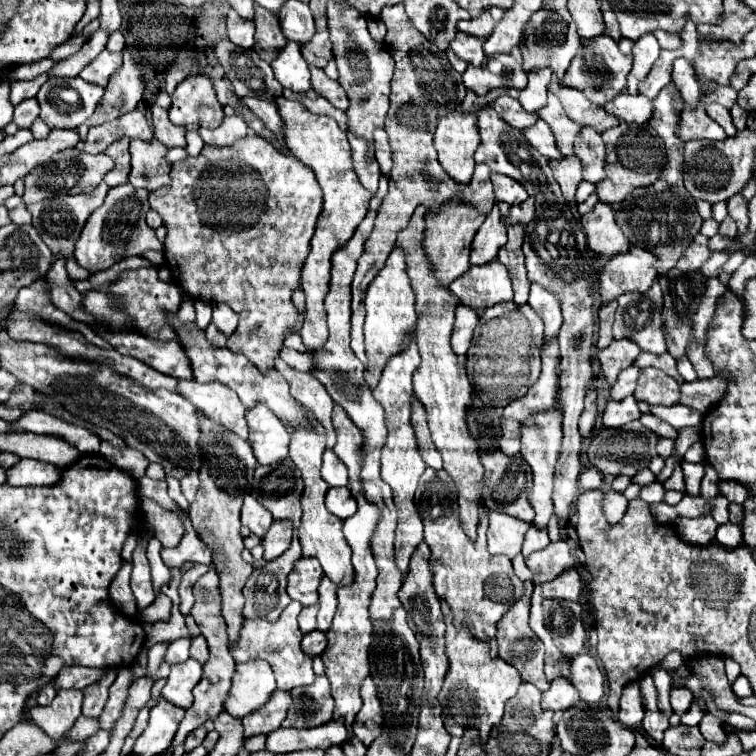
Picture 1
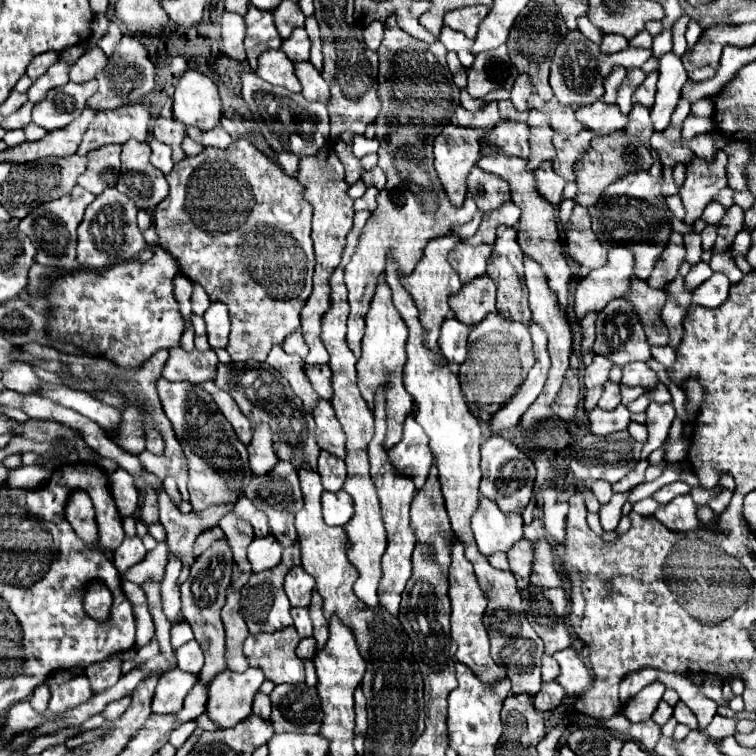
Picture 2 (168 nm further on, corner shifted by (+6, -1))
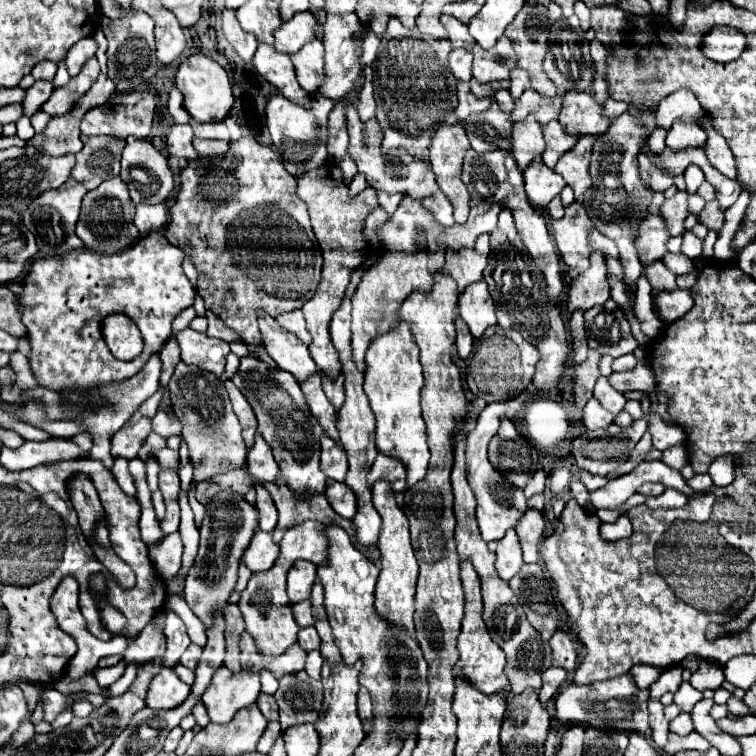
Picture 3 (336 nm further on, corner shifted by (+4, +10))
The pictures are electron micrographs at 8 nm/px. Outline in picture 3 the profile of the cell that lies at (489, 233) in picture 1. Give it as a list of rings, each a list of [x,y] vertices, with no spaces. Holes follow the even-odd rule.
[[[481,234],[475,241],[473,249],[461,249],[459,253],[447,253],[445,255],[445,271],[457,281],[459,293],[465,291],[467,285],[483,279],[483,269],[487,265],[491,254],[490,235]]]

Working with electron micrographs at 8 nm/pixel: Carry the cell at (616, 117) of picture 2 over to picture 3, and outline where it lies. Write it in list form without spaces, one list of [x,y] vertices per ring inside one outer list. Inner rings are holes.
[[[569,91],[563,95],[563,109],[559,123],[569,135],[601,135],[609,129],[611,119],[601,115],[601,105],[591,93]]]

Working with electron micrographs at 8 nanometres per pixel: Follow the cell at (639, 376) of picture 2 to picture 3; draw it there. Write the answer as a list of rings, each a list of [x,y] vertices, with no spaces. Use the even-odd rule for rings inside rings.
[[[629,353],[629,355],[617,357],[617,359],[613,361],[613,371],[631,371],[635,365],[637,365],[637,359],[635,359],[633,353]]]

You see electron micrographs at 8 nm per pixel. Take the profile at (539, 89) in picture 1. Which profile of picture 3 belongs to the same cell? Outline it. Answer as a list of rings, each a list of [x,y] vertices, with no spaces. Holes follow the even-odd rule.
[[[515,67],[513,73],[511,73],[511,87],[509,87],[511,97],[513,97],[513,99],[521,97],[521,93],[523,93],[525,89],[529,89],[529,87],[531,87],[531,85],[529,85],[529,77],[527,77],[527,73],[525,73],[523,69]]]

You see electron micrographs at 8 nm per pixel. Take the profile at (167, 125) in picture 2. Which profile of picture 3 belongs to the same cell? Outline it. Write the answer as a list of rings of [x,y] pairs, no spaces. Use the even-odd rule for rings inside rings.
[[[173,125],[167,135],[167,151],[173,157],[193,161],[199,159],[197,151],[193,149],[193,129],[191,125]]]

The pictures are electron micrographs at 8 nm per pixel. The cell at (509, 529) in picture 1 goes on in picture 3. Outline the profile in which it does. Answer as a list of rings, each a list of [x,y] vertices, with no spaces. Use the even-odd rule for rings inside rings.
[[[521,393],[517,399],[507,401],[507,403],[491,403],[487,405],[481,415],[477,417],[473,429],[469,431],[469,441],[465,441],[465,455],[467,455],[467,481],[475,493],[477,499],[477,523],[479,523],[479,531],[481,537],[489,543],[489,541],[497,541],[503,539],[503,535],[507,533],[507,529],[515,527],[517,521],[521,519],[521,515],[527,511],[527,499],[523,495],[521,489],[513,487],[497,469],[493,469],[493,465],[487,459],[487,443],[491,441],[491,437],[497,433],[497,421],[499,417],[513,413],[515,409],[519,411],[525,403],[527,403],[529,395]]]

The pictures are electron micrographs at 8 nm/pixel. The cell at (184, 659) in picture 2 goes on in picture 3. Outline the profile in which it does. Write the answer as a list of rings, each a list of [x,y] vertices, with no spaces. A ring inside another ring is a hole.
[[[189,645],[189,649],[181,657],[181,665],[187,667],[187,669],[195,669],[199,659],[201,659],[201,647],[199,645]]]

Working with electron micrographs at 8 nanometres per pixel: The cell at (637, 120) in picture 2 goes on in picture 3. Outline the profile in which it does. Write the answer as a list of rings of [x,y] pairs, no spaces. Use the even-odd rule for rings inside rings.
[[[629,113],[619,115],[615,121],[611,121],[611,127],[607,133],[597,137],[593,145],[593,157],[589,165],[591,175],[591,189],[581,195],[581,205],[585,205],[593,225],[609,239],[613,239],[619,247],[619,257],[623,263],[624,280],[627,290],[635,299],[637,279],[641,275],[641,261],[637,257],[635,249],[635,229],[647,215],[647,205],[653,197],[653,191],[649,191],[637,171],[637,155],[641,151],[641,145],[645,141],[647,129],[637,123],[635,117]]]

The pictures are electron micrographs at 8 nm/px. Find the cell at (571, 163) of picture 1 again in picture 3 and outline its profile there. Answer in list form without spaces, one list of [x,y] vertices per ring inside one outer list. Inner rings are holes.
[[[537,159],[537,163],[531,163],[525,171],[525,191],[527,191],[527,201],[537,207],[543,209],[547,207],[547,203],[561,193],[561,189],[565,187],[565,181],[561,175],[553,173],[549,167],[545,167],[541,163],[541,159]]]

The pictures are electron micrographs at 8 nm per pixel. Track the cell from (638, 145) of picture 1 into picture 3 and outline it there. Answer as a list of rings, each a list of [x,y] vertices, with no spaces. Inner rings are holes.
[[[583,135],[577,141],[577,145],[573,145],[573,149],[569,149],[569,153],[565,153],[561,157],[561,161],[557,161],[557,165],[553,169],[575,191],[575,197],[583,195],[591,187],[591,179],[589,179],[589,155],[591,155],[591,147],[593,147],[595,139],[597,137]]]

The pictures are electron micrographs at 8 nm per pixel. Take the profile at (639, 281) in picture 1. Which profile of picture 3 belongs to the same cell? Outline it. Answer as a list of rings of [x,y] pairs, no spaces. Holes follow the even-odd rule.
[[[601,253],[589,255],[589,269],[583,271],[577,279],[573,279],[569,297],[567,297],[567,311],[577,309],[591,309],[595,305],[603,305],[609,299],[609,283],[607,283],[607,265]]]

